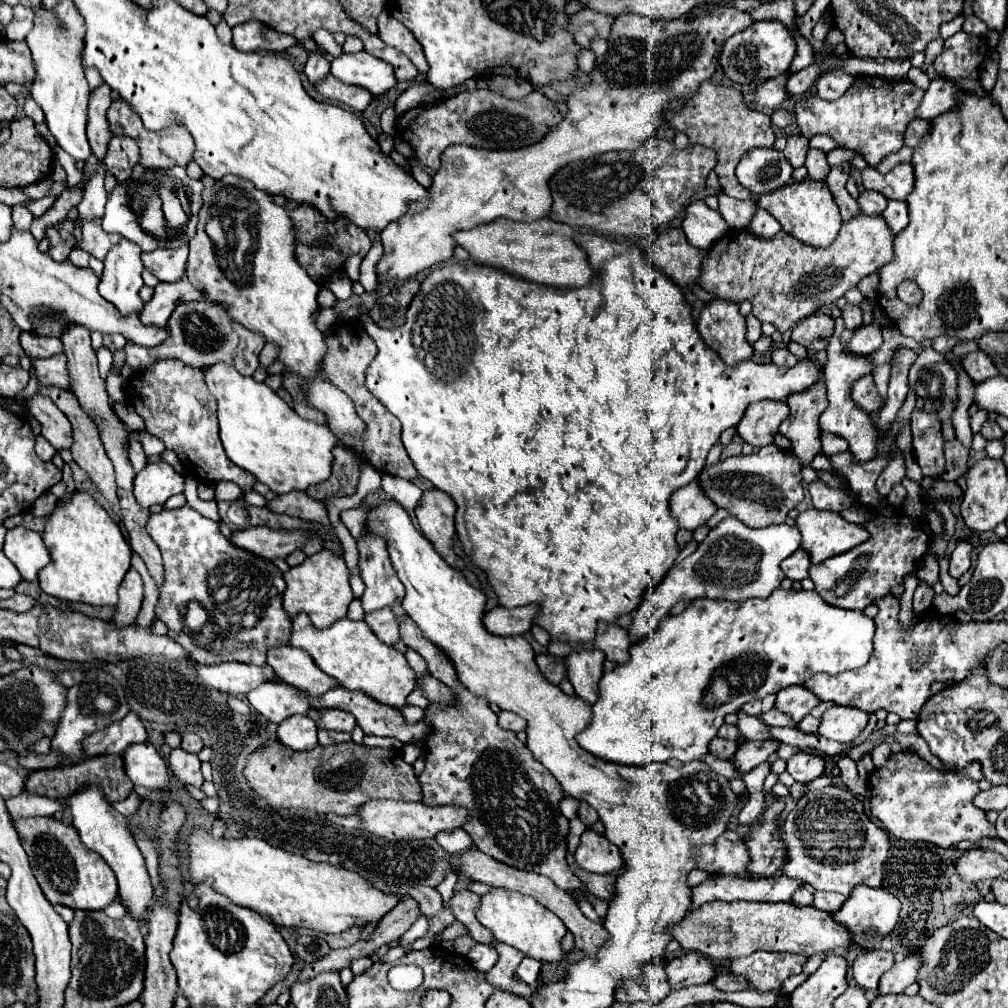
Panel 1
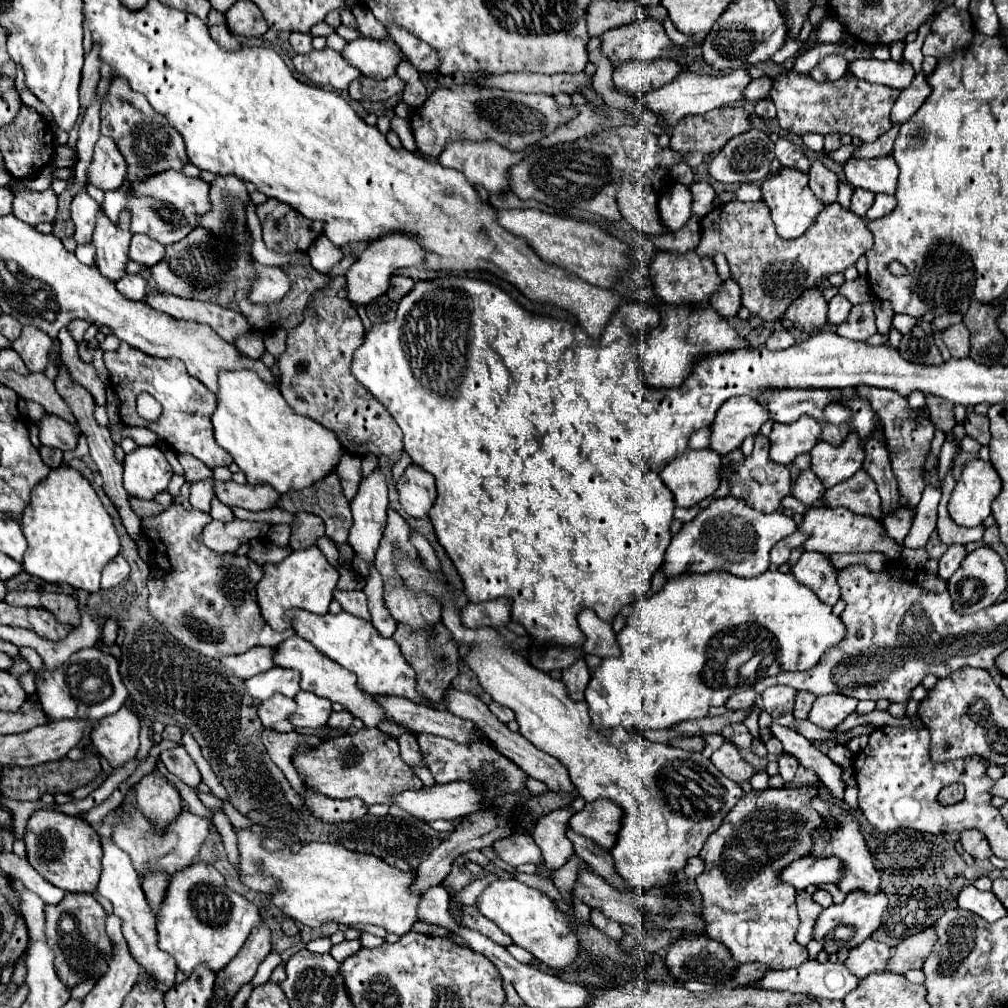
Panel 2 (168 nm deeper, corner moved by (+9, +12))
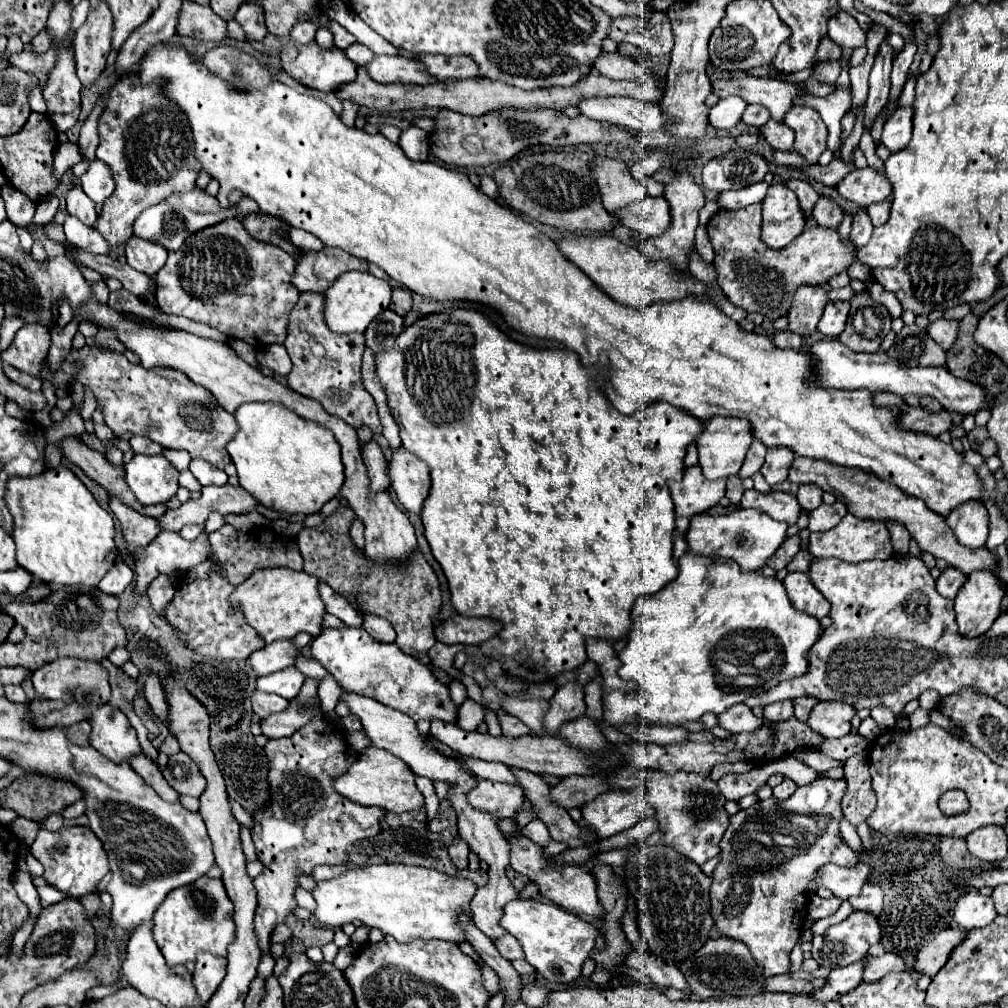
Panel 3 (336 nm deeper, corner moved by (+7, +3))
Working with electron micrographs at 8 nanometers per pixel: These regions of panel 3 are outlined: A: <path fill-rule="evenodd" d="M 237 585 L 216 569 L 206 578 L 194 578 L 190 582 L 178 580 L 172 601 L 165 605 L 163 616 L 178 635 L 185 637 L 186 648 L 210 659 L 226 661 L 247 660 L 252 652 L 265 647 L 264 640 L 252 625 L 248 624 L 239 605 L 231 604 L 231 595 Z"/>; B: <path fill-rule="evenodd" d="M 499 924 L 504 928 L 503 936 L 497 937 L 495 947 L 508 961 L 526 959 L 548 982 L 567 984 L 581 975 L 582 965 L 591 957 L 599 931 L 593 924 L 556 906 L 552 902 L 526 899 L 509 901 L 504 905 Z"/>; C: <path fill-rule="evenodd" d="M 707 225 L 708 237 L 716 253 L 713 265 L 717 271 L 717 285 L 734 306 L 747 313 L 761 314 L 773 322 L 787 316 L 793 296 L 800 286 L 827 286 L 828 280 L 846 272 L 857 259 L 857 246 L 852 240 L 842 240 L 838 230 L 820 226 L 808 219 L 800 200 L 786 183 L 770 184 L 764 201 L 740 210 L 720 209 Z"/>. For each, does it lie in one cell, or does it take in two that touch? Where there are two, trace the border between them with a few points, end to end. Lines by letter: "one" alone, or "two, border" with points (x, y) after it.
A: one
B: two, border (505, 933), (509, 933), (518, 942), (525, 958)
C: two, border (762, 203), (760, 237), (773, 249), (780, 249), (790, 243), (811, 221)

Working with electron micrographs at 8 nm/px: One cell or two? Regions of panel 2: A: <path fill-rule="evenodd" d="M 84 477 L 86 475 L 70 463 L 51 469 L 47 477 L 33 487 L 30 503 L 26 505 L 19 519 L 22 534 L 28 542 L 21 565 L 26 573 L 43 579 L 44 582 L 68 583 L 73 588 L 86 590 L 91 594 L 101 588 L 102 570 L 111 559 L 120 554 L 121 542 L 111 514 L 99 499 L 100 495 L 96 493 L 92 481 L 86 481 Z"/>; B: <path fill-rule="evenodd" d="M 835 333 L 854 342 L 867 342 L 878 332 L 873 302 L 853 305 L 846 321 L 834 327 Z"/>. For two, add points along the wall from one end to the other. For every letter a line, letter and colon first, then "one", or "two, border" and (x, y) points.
A: one
B: one

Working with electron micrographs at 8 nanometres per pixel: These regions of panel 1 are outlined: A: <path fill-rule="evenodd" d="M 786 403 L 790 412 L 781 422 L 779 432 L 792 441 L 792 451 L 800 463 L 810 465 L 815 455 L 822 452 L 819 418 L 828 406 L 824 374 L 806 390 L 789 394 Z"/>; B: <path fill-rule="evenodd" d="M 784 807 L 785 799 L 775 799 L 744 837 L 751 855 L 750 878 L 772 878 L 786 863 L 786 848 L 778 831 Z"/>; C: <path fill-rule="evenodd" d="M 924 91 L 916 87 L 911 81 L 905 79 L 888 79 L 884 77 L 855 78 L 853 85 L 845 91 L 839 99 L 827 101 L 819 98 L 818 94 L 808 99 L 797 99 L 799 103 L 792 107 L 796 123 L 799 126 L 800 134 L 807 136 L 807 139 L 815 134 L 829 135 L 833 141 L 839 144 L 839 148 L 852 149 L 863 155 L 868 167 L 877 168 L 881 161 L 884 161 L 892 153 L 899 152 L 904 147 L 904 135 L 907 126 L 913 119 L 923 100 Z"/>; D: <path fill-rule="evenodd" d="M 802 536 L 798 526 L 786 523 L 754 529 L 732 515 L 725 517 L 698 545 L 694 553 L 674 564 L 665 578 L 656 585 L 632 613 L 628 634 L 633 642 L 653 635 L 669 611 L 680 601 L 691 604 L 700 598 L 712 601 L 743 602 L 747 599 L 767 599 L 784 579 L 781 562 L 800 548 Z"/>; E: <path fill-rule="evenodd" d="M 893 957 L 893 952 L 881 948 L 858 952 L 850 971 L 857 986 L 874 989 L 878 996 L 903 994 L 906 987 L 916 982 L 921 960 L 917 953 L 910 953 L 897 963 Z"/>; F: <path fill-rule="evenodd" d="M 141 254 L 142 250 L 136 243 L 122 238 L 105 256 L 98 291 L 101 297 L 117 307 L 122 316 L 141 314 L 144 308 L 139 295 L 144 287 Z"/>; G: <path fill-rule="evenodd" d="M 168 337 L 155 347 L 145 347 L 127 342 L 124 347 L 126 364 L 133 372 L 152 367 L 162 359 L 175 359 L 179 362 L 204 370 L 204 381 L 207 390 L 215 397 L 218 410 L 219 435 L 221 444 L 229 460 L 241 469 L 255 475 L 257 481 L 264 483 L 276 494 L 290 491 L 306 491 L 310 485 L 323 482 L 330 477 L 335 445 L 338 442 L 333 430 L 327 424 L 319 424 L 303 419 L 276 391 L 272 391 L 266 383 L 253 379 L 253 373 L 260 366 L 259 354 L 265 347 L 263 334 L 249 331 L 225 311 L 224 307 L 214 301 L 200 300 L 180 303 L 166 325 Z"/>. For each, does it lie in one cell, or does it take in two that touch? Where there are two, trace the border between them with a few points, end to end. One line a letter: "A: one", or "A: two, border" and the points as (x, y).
A: one
B: one
C: one
D: one
E: two, border (895, 963), (879, 978), (876, 990)
F: one
G: two, border (204, 370), (211, 364), (223, 361), (228, 362), (243, 375), (251, 376)

